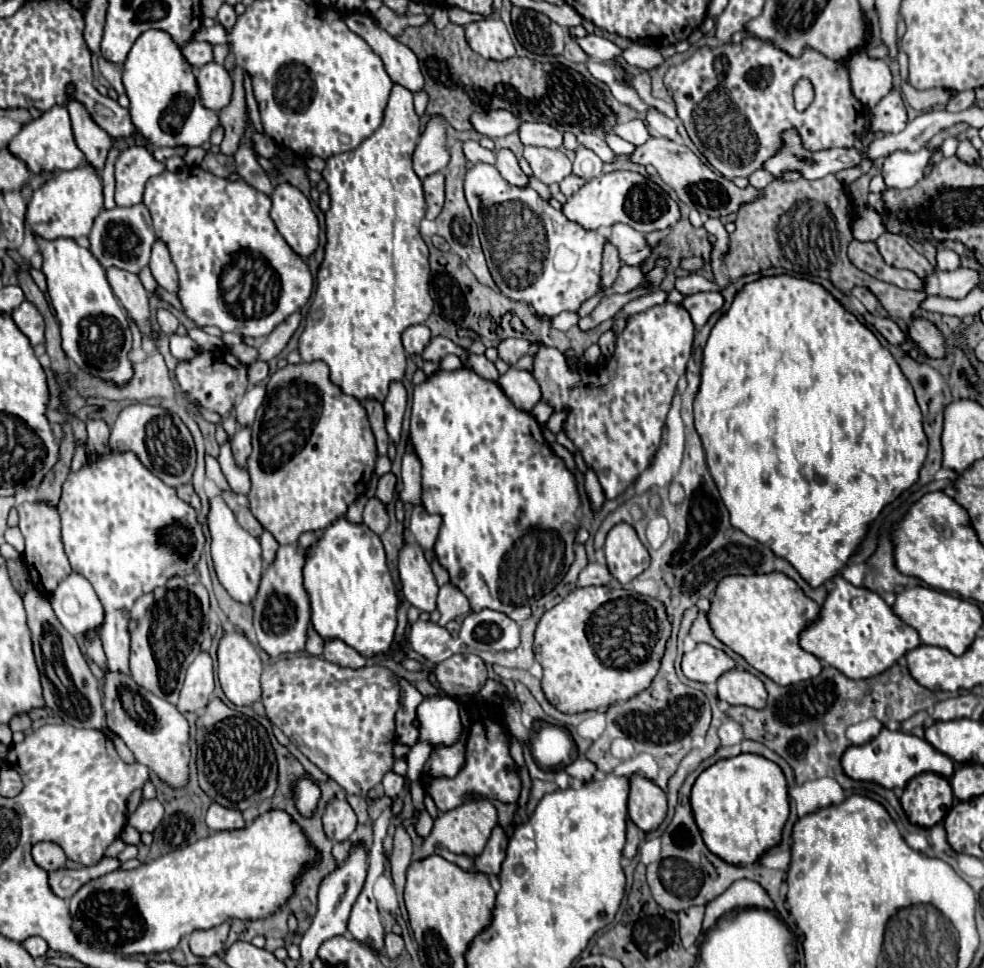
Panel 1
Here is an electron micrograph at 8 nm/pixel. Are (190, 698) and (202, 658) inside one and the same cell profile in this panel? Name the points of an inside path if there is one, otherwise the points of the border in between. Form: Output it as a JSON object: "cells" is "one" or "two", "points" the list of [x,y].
{"cells":"one","points":[[196,690]]}

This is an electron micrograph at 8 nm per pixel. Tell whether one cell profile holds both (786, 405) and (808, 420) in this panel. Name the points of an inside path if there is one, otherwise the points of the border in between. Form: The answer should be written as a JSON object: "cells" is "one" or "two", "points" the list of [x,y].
{"cells":"one","points":[[786,408]]}

